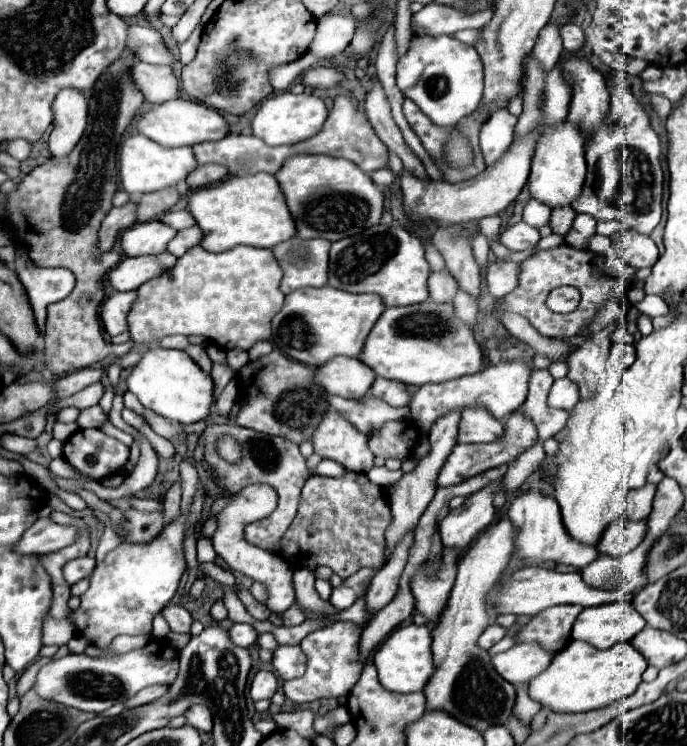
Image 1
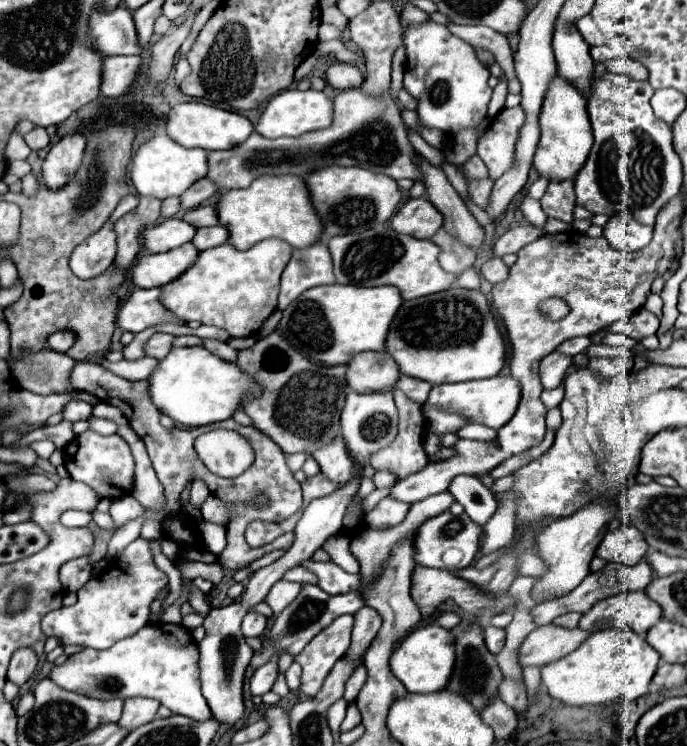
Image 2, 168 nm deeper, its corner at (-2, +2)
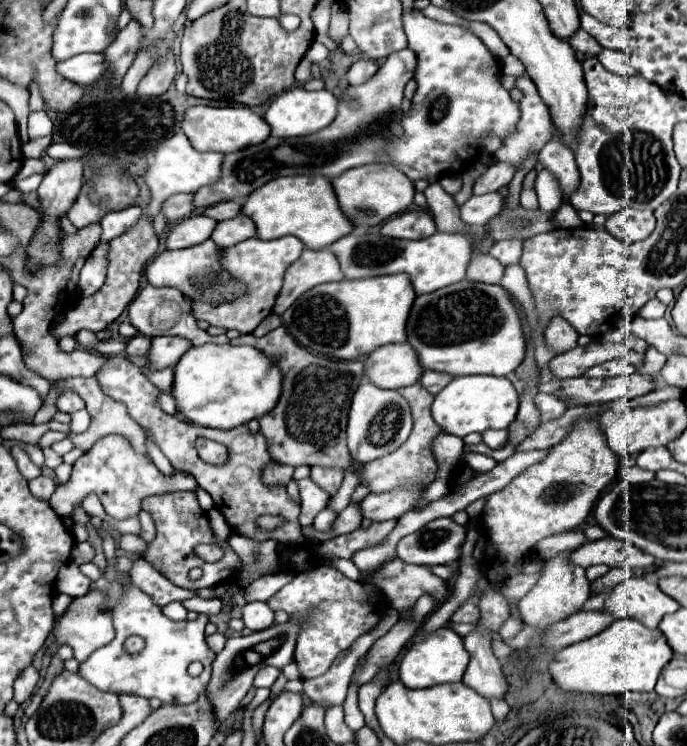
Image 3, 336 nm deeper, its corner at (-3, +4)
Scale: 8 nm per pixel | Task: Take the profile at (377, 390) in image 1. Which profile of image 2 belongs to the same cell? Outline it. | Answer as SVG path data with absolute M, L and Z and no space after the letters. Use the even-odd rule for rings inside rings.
M399 376L399 380L395 382L393 390L401 390L407 394L409 400L415 400L419 404L423 404L427 400L427 394L431 390L431 384L417 380L417 378L409 378L409 376Z

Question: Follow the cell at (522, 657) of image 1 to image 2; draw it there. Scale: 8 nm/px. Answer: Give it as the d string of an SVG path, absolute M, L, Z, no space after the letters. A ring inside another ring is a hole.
M555 624L539 626L523 640L519 648L519 664L521 668L527 668L527 666L541 668L573 652L585 638L587 638L587 632L579 628L567 630Z

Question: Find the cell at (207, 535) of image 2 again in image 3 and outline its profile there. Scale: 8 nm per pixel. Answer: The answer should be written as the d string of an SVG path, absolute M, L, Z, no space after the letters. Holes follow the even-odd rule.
M212 508L212 510L208 512L208 518L210 518L210 524L212 524L212 530L214 530L216 538L226 540L226 538L232 534L232 530L230 530L228 522L224 520L224 516L222 516L222 514L220 514L216 508Z

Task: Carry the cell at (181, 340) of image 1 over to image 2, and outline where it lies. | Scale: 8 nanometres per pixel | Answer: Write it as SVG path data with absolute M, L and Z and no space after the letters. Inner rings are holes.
M153 334L151 340L145 344L145 352L147 356L153 356L157 360L161 360L163 356L169 354L171 346L173 346L173 334Z

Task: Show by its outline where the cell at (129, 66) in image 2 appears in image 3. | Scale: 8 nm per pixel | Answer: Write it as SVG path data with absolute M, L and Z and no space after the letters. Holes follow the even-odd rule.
M76 54L64 62L58 62L56 70L70 82L90 86L106 74L106 64L102 54Z

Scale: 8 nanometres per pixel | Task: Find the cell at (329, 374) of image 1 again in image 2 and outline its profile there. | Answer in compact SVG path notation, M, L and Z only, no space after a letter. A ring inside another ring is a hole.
M361 352L347 364L347 386L355 392L391 390L399 368L387 352Z

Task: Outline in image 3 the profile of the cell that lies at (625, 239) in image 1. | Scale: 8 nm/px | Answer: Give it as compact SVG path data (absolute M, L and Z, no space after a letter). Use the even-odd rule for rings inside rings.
M624 208L624 210L618 210L616 214L608 216L608 220L606 220L606 230L628 244L648 238L652 234L654 226L656 226L656 218L648 210Z

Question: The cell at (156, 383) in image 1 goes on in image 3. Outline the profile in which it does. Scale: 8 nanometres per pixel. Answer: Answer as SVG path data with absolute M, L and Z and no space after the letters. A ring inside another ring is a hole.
M194 346L176 364L172 396L176 408L188 422L208 426L208 428L236 428L238 424L248 424L272 410L280 398L282 374L280 368L260 354L254 346Z

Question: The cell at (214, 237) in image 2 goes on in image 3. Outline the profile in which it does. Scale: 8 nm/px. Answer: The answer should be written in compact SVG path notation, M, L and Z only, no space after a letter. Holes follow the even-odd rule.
M240 214L232 220L224 220L216 226L216 230L212 232L212 240L222 246L222 248L230 248L238 242L244 242L248 238L256 236L256 226L252 226L252 220L246 214Z

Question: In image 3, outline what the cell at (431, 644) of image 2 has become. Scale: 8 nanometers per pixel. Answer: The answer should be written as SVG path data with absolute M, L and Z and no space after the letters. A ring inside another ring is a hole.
M440 628L424 642L414 644L412 648L406 650L400 662L400 680L408 688L428 688L446 682L460 682L466 668L468 668L468 652L464 650L462 638L452 628Z

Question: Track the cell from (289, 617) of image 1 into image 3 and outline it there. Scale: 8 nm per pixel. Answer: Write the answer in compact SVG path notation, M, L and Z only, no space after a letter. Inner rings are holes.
M264 666L264 668L256 674L256 678L254 678L254 686L256 686L256 688L270 688L270 686L276 682L278 676L280 676L280 670L278 670L278 668Z

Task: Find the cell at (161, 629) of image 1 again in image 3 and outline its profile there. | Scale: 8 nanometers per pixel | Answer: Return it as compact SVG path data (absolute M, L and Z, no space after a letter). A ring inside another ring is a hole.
M142 558L138 562L134 562L134 566L132 566L130 571L130 577L132 582L140 590L144 590L158 606L166 606L170 602L182 602L186 598L196 596L190 590L184 590L184 588L174 586L160 572L152 570L152 566L146 560L142 560Z

